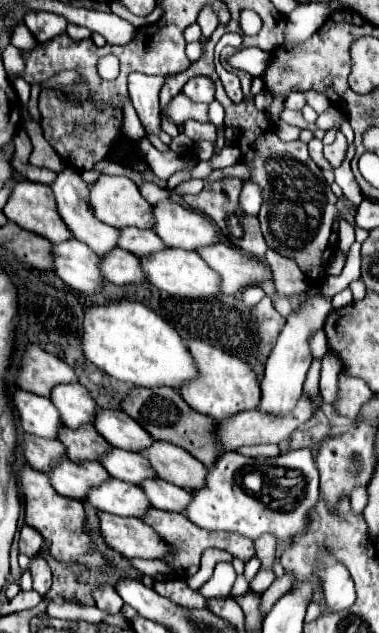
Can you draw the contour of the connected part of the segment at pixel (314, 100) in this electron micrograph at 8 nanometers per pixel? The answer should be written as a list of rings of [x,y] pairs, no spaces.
[[[306,90],[306,92],[304,92],[304,96],[306,96],[306,104],[308,104],[308,106],[312,106],[312,108],[316,110],[316,114],[322,114],[324,110],[328,110],[328,108],[330,108],[330,100],[328,100],[322,92]]]

